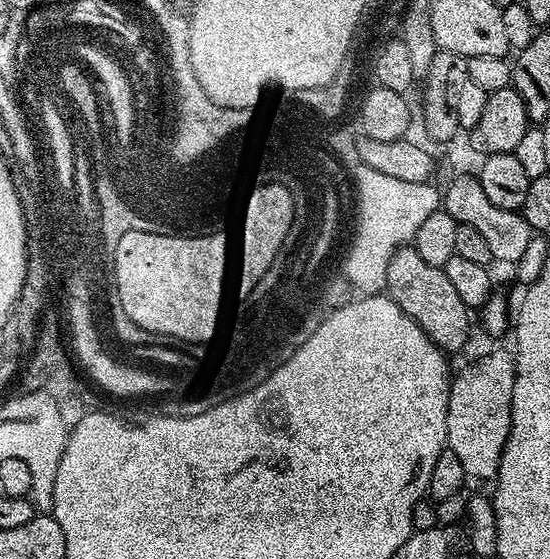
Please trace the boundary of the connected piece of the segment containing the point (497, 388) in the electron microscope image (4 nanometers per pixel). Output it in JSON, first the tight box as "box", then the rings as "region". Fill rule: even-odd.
{"box":[446,349,517,478],"region":[[[495,349],[465,366],[450,380],[447,415],[446,446],[458,458],[468,478],[494,478],[498,471],[506,439],[510,435],[511,397],[514,393],[514,378],[517,376],[514,354],[503,349]]]}

